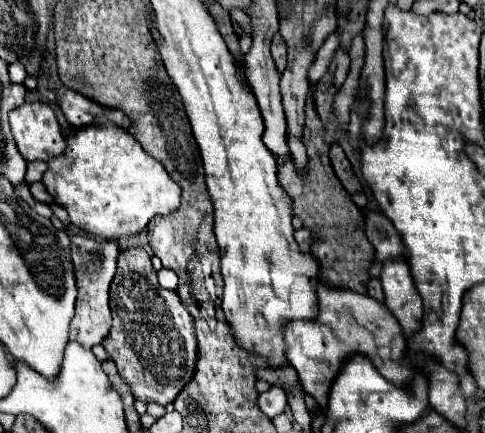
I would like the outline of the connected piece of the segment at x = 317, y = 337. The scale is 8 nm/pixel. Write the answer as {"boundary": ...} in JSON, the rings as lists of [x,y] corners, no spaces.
{"boundary":[[[318,286],[318,316],[312,320],[294,320],[284,324],[284,342],[288,364],[296,368],[300,384],[308,396],[312,396],[322,408],[328,402],[328,386],[338,374],[344,358],[354,352],[368,354],[374,366],[384,378],[396,384],[408,384],[412,370],[404,366],[406,338],[396,316],[370,296],[356,294],[352,290]]]}

